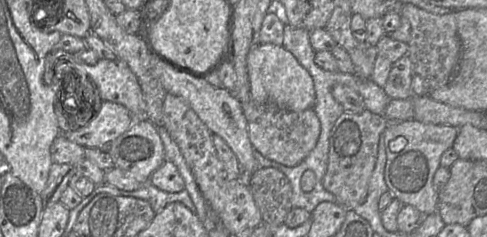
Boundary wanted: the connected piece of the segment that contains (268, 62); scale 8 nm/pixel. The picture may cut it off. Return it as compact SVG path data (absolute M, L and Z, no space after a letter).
M260 42L247 56L251 98L257 103L271 103L290 111L313 109L315 105L314 81L309 72L283 45Z

